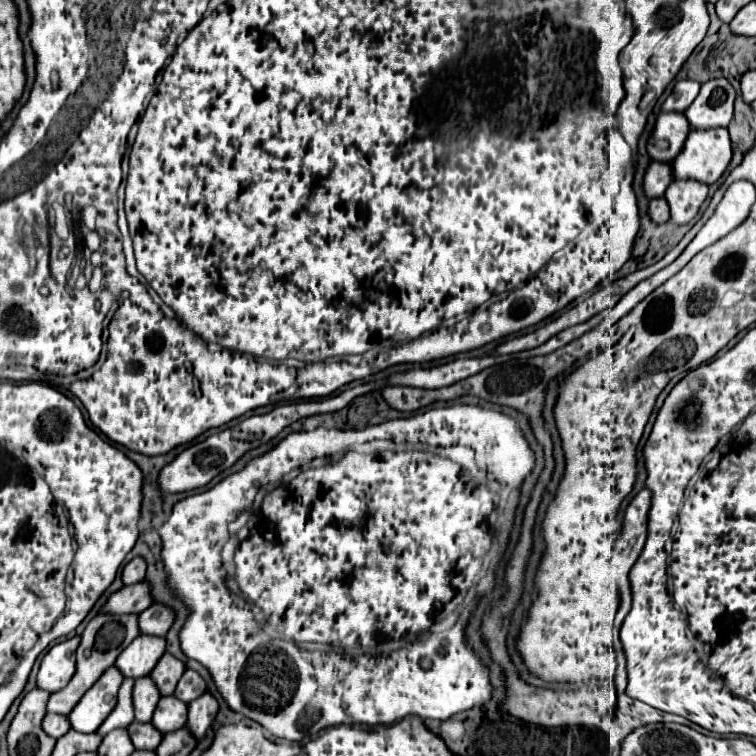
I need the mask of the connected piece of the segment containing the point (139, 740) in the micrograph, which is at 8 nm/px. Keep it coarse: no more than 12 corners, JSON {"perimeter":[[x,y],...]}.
{"perimeter":[[136,720],[128,734],[136,750],[154,750],[162,742],[152,724]]}

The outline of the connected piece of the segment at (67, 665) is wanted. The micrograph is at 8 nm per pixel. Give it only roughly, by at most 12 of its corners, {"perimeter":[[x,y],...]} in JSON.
{"perimeter":[[74,636],[48,650],[36,686],[56,692],[74,676]]}

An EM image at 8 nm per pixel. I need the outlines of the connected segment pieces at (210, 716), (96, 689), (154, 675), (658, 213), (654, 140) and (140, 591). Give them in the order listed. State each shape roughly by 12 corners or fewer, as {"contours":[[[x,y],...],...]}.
{"contours":[[[202,694],[188,704],[186,728],[204,740],[218,702]],[[110,666],[68,714],[70,728],[92,734],[116,706],[122,684]],[[164,654],[150,678],[162,696],[170,696],[184,664]],[[664,198],[650,200],[648,216],[654,224],[670,218]],[[662,112],[648,140],[656,162],[672,162],[690,124],[682,112]],[[146,582],[110,594],[100,614],[140,614],[152,604]]]}

